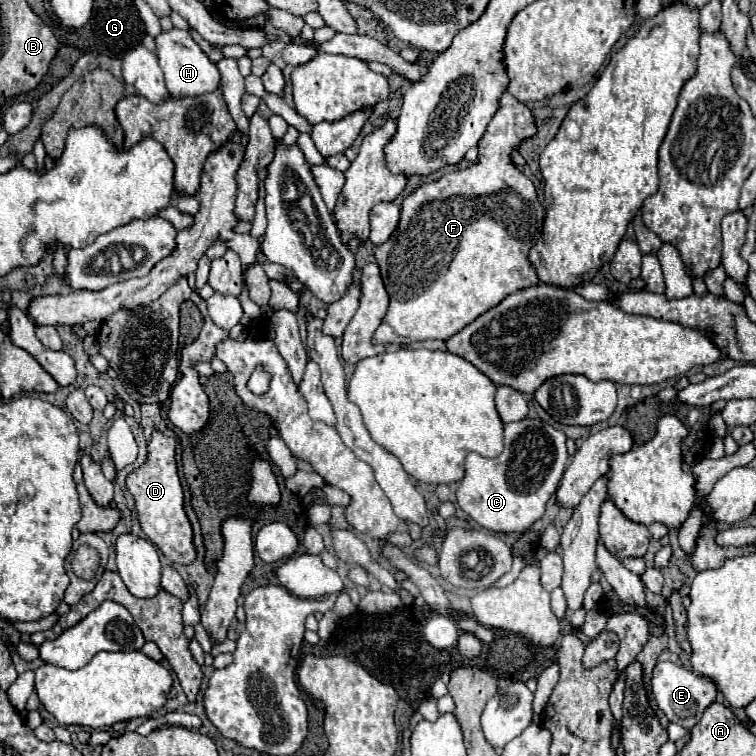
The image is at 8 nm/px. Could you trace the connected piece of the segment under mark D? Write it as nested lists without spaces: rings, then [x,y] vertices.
[[[153,432],[153,438],[147,446],[147,462],[127,476],[127,488],[131,490],[141,530],[145,536],[171,560],[179,564],[189,564],[195,560],[193,548],[193,530],[189,518],[183,510],[183,488],[177,476],[177,462],[175,462],[175,446],[177,438],[163,436],[161,432]]]

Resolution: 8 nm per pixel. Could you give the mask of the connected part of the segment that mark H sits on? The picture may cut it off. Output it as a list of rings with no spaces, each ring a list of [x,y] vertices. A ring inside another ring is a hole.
[[[181,28],[163,30],[159,36],[155,36],[155,46],[157,46],[159,66],[165,74],[165,84],[167,84],[167,90],[171,96],[175,96],[175,98],[197,96],[197,94],[213,92],[217,88],[219,78],[221,78],[217,66],[213,62],[209,62],[205,52],[199,48],[197,42],[193,42],[193,38],[187,30],[181,30]]]

